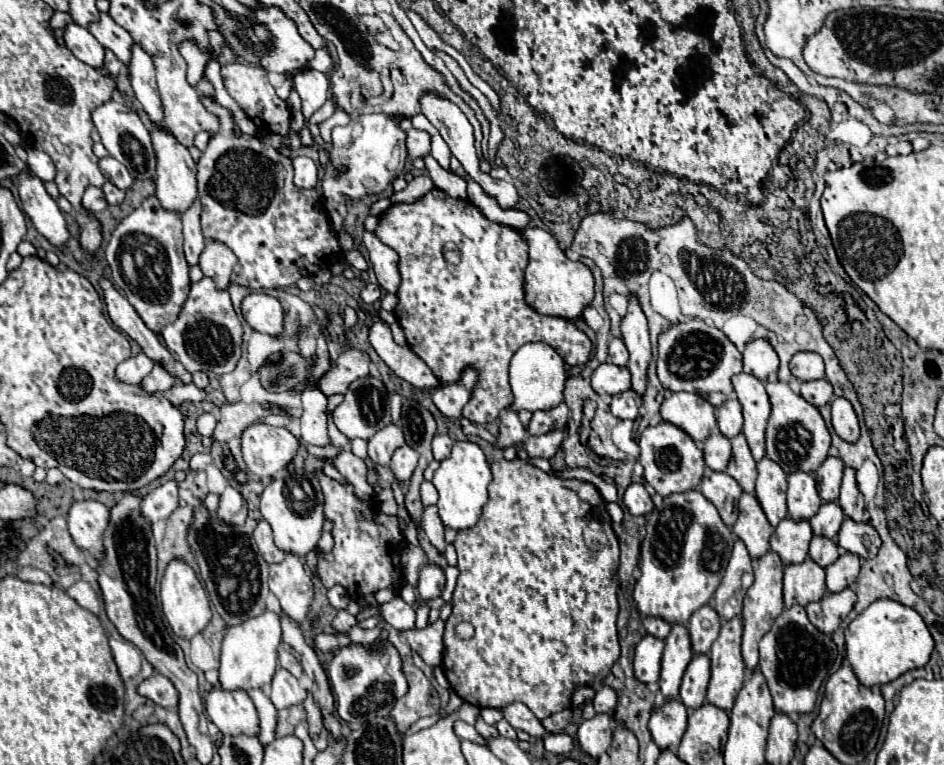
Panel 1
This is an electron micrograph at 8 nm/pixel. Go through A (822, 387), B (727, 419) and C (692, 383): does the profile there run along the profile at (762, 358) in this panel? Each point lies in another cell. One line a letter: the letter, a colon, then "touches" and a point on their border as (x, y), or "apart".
A: apart
B: apart
C: touches (742, 362)

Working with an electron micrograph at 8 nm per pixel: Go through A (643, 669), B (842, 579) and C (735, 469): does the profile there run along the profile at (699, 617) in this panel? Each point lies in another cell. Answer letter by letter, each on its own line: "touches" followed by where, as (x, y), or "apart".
A: apart
B: apart
C: apart

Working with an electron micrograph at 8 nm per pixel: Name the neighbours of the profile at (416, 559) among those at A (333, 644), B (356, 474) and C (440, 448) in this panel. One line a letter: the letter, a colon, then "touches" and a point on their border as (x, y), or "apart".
A: apart
B: apart
C: apart

